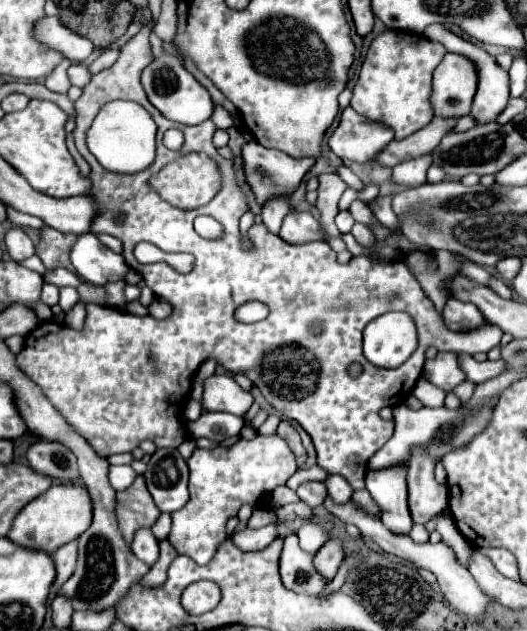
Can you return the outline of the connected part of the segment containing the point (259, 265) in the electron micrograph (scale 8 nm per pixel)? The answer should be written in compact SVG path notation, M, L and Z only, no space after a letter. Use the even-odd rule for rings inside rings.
M143 27L123 45L121 57L113 67L93 75L91 83L83 89L83 95L75 101L77 127L73 135L79 153L91 165L91 195L101 205L91 231L121 239L126 263L143 276L145 285L151 287L157 297L171 303L173 311L167 319L159 321L149 315L139 317L89 303L83 331L75 331L55 321L41 321L25 337L25 347L17 355L17 367L41 387L53 407L81 437L85 437L97 455L111 457L115 453L129 453L143 439L151 439L157 449L177 449L187 441L183 419L179 417L189 399L193 375L201 363L215 359L225 371L249 377L279 413L297 421L311 435L317 451L317 465L321 469L343 475L355 491L363 489L369 457L393 435L393 425L381 419L379 411L387 405L405 403L421 375L423 353L427 347L435 345L439 351L469 355L487 353L499 345L503 331L493 323L469 331L447 329L441 313L401 259L353 257L347 265L341 265L329 243L315 241L293 245L279 235L269 233L265 225L253 225L249 229L255 251L245 253L241 249L239 219L249 211L249 203L237 185L233 161L221 157L213 145L215 125L203 121L195 127L185 127L165 119L149 103L141 87L139 75L153 61L149 33L151 29ZM113 99L127 99L143 105L159 125L157 157L145 171L133 175L107 171L85 145L85 133L93 123L93 117ZM171 127L185 135L181 151L171 151L163 145L163 133ZM191 151L205 151L219 163L223 189L209 205L183 211L163 201L151 189L149 177L169 161ZM197 215L219 215L225 237L209 241L197 235L193 229L193 219ZM139 241L149 241L167 253L191 253L195 265L189 273L179 273L167 263L141 264L133 257L133 247ZM247 301L265 303L269 307L267 319L251 325L239 323L233 317L235 309ZM387 311L409 313L419 331L417 351L397 369L375 367L361 351L365 325ZM311 325L321 329L319 335L311 331ZM353 363L361 365L357 377L349 375L349 365Z

